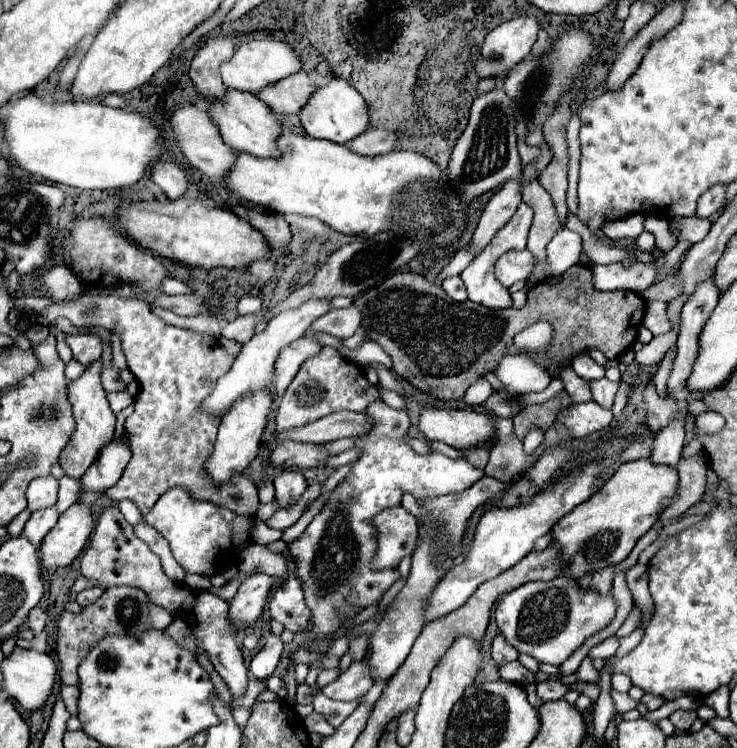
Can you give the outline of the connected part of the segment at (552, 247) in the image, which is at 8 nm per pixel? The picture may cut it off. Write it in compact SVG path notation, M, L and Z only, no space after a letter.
M564 228L560 230L546 248L546 278L564 274L570 266L580 262L582 238L580 234Z

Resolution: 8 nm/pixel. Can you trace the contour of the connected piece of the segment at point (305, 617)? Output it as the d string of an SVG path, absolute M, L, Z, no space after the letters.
M290 576L274 590L270 600L270 618L278 620L294 634L304 634L310 628L310 610L304 602L298 578Z

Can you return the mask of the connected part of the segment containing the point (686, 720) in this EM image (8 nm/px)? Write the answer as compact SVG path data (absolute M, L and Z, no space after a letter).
M676 710L674 714L670 714L670 722L672 722L678 730L684 730L684 732L690 730L690 726L694 724L696 718L698 718L698 716L696 716L694 710L690 710L690 712L686 712L686 710Z

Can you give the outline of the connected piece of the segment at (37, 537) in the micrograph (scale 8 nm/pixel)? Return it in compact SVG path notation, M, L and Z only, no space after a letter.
M48 508L48 510L40 510L40 512L34 512L30 516L30 520L26 522L24 530L22 530L22 536L28 538L36 548L40 548L44 536L52 530L52 526L56 524L58 520L58 512L56 508Z

